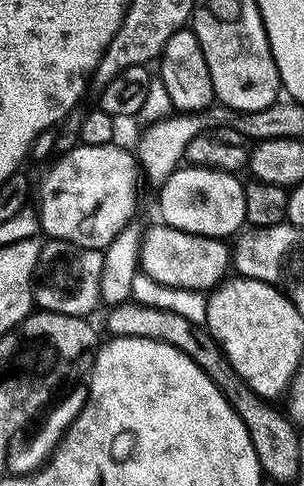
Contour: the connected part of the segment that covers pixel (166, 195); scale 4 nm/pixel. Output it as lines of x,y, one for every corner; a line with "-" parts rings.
181,165
158,190
163,225
191,234
231,239
245,225
246,216
245,183
236,178
239,177
227,170

